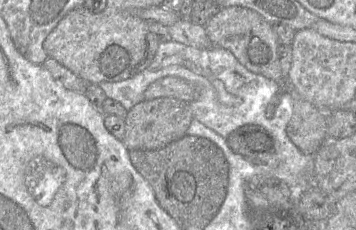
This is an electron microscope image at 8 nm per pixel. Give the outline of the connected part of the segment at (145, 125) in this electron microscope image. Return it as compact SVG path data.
M172 97L143 100L127 111L124 117L125 134L122 140L128 151L157 150L187 135L193 119L187 102Z

